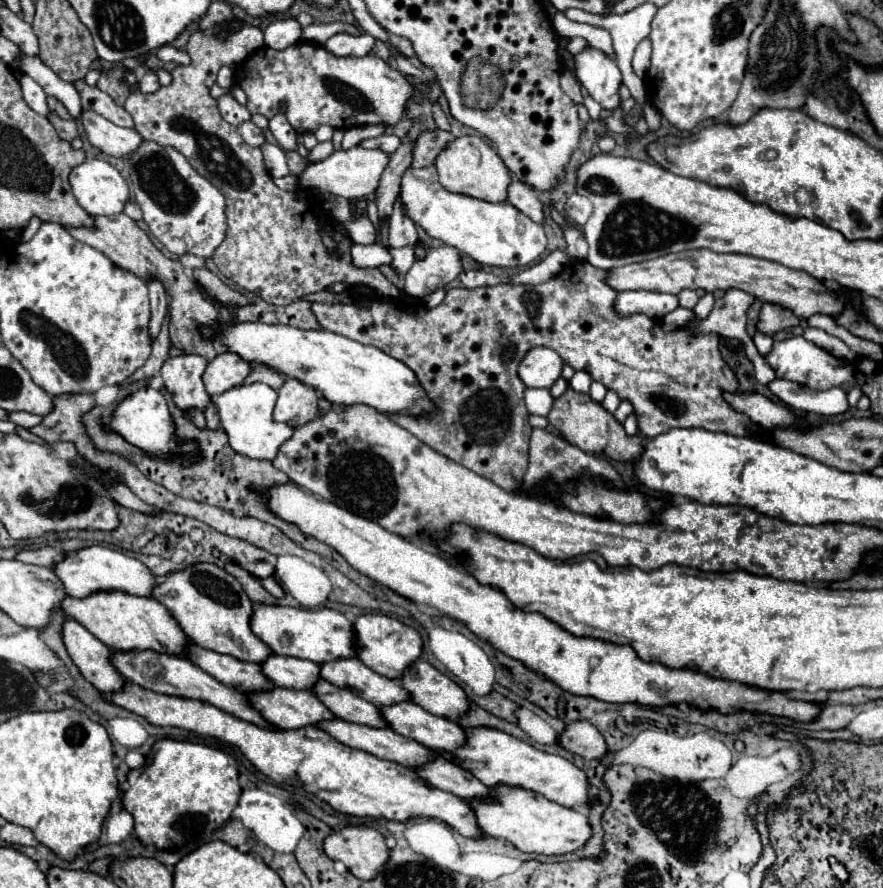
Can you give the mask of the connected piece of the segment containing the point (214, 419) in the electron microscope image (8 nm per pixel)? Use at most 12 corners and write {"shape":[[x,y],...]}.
{"shape":[[208,404],[204,410],[206,426],[210,430],[220,428],[216,404]]}

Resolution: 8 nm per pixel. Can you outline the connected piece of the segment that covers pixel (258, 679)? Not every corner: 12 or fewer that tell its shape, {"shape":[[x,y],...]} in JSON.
{"shape":[[188,644],[192,664],[242,692],[272,688],[254,662]]}

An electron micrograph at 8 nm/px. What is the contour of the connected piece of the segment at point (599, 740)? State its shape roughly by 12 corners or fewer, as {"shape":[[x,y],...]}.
{"shape":[[574,720],[558,744],[582,758],[602,758],[606,742],[588,720]]}

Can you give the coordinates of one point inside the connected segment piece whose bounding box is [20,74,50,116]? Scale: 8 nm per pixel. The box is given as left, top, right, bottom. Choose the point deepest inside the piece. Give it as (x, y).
(33, 94)

